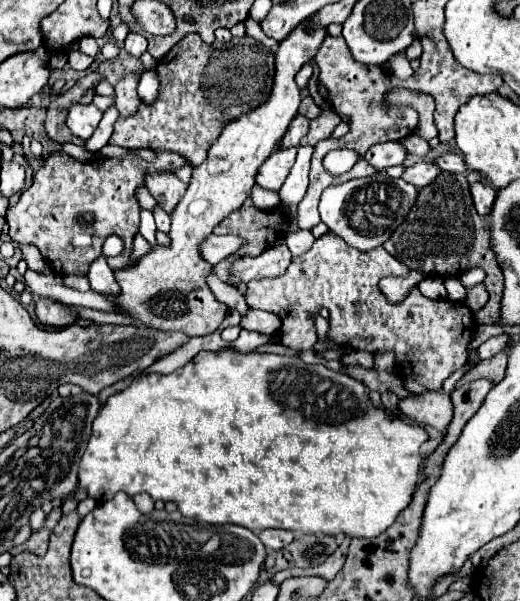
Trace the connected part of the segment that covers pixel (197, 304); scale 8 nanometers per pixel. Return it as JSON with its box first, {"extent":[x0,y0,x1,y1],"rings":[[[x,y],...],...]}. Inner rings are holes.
{"extent":[109,24,327,336],"rings":[[[299,24],[285,40],[279,42],[275,52],[273,94],[269,94],[265,104],[253,108],[253,112],[231,120],[223,128],[217,142],[209,148],[205,162],[193,168],[191,184],[171,214],[171,246],[155,246],[135,266],[115,272],[121,286],[121,296],[109,296],[109,300],[125,308],[131,318],[143,320],[147,326],[157,330],[179,330],[189,332],[191,336],[211,334],[219,328],[227,314],[227,306],[221,304],[205,284],[205,276],[211,272],[211,266],[201,258],[199,244],[227,214],[241,208],[241,204],[249,198],[259,166],[269,158],[273,146],[283,138],[293,116],[297,116],[303,96],[301,88],[295,84],[295,76],[301,66],[315,56],[325,36],[327,28]],[[227,168],[235,168],[235,174],[229,174]]]}

